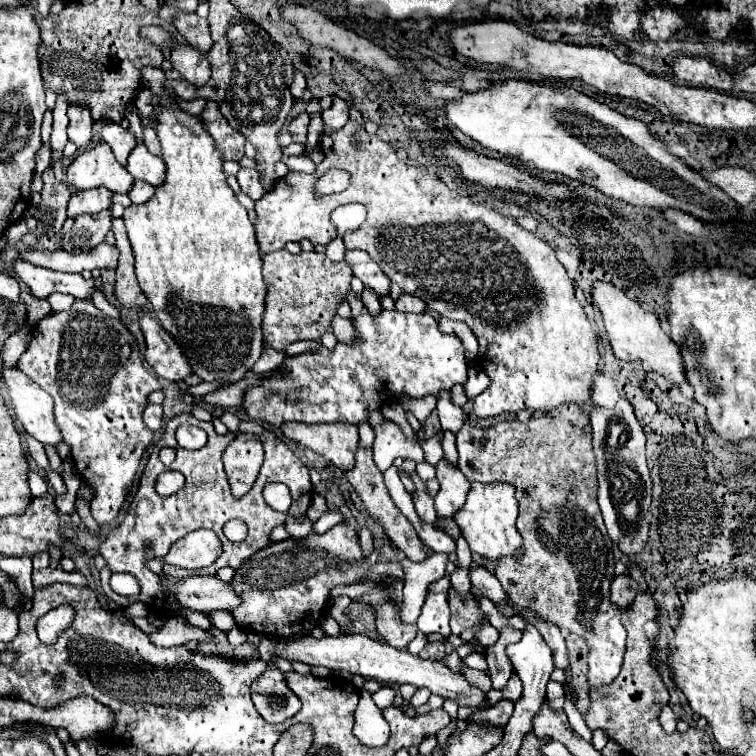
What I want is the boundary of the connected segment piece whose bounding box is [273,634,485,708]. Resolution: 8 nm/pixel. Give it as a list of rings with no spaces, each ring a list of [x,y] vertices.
[[[363,634],[353,636],[325,636],[321,640],[313,636],[305,636],[301,640],[293,640],[289,644],[277,644],[273,650],[273,658],[285,658],[289,662],[305,662],[309,666],[325,666],[329,670],[349,670],[359,676],[369,676],[377,682],[389,682],[389,684],[413,684],[415,688],[429,688],[433,694],[441,698],[453,698],[459,706],[469,708],[481,708],[485,694],[479,688],[469,686],[465,682],[463,674],[451,672],[443,662],[423,660],[419,656],[413,656],[405,650],[397,650],[389,644],[381,644],[377,640],[371,640]]]

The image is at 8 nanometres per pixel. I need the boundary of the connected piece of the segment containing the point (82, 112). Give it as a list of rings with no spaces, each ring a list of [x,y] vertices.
[[[71,106],[67,116],[69,116],[67,136],[77,146],[77,150],[83,150],[89,144],[89,140],[91,140],[91,126],[93,126],[91,114],[87,112],[87,108]]]

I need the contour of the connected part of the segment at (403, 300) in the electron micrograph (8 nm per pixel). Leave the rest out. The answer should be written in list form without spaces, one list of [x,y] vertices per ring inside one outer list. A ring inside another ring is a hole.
[[[401,294],[399,300],[395,302],[395,310],[399,310],[399,312],[425,312],[425,308],[427,306],[423,306],[417,296]]]

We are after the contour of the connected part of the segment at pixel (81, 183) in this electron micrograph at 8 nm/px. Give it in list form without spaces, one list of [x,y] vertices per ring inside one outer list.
[[[99,142],[89,152],[79,154],[67,168],[67,182],[77,190],[105,186],[111,192],[127,194],[133,186],[133,176],[115,160],[111,148]]]

